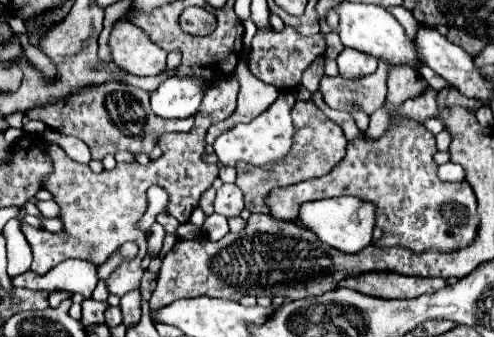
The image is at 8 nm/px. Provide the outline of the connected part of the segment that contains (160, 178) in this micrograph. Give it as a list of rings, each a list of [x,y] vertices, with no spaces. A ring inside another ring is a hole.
[[[229,77],[223,81],[213,83],[195,117],[195,125],[191,131],[187,133],[165,133],[159,137],[159,147],[163,151],[163,155],[155,161],[151,161],[149,165],[127,165],[127,163],[117,163],[112,170],[104,170],[99,174],[94,173],[73,161],[59,145],[55,143],[47,143],[45,149],[49,149],[49,155],[53,159],[53,173],[45,179],[45,189],[49,189],[55,195],[55,201],[61,207],[61,221],[67,229],[65,235],[53,235],[45,229],[35,229],[25,222],[21,221],[21,231],[27,237],[27,243],[31,245],[33,251],[33,263],[31,263],[31,271],[37,275],[45,275],[49,269],[53,269],[57,263],[65,261],[65,259],[87,259],[91,263],[105,263],[107,257],[125,241],[133,241],[139,245],[139,255],[131,261],[121,263],[107,279],[107,287],[109,293],[115,295],[125,295],[133,289],[139,289],[141,285],[141,277],[143,277],[143,269],[141,269],[141,259],[147,253],[147,237],[145,233],[137,227],[137,221],[143,217],[143,213],[147,211],[147,187],[151,187],[153,183],[161,185],[167,189],[169,193],[169,207],[167,211],[179,219],[179,223],[187,223],[193,207],[197,207],[199,197],[203,191],[207,191],[213,181],[219,175],[219,167],[205,161],[205,133],[213,123],[225,121],[235,105],[237,105],[237,79]]]

